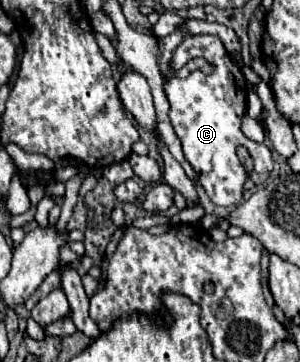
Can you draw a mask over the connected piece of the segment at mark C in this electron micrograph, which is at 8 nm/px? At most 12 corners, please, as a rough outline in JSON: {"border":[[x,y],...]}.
{"border":[[187,35],[169,79],[169,117],[215,205],[243,201],[237,147],[259,179],[271,151],[247,139],[247,81],[215,35]]}

